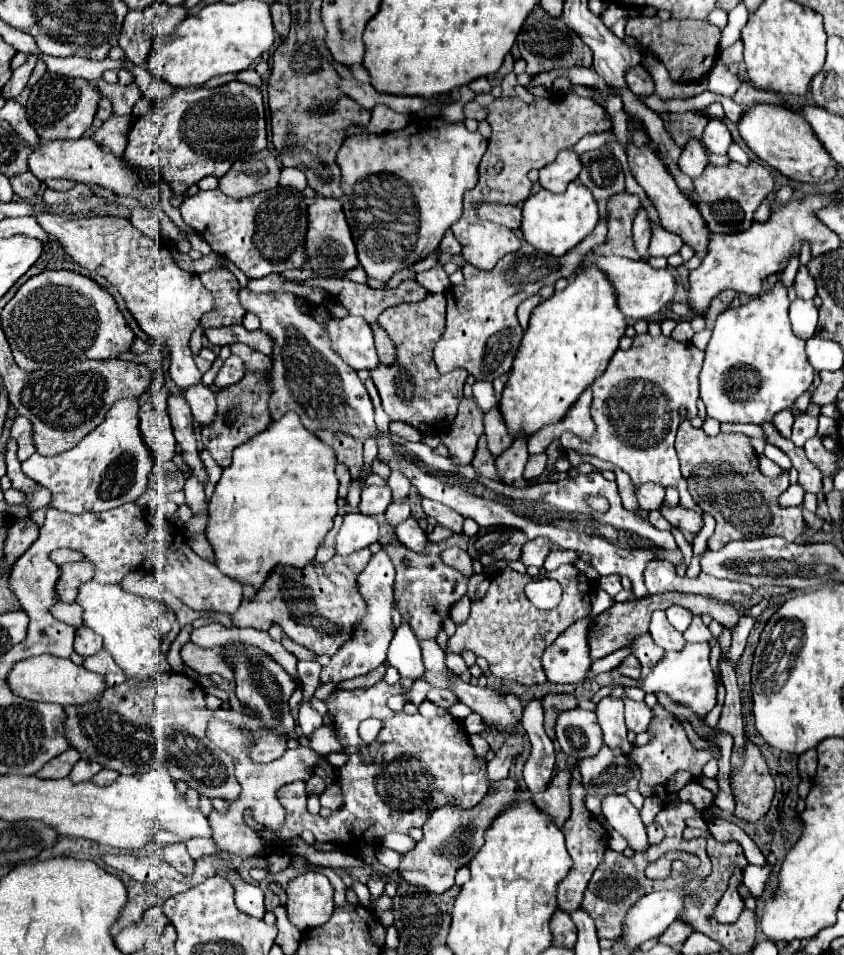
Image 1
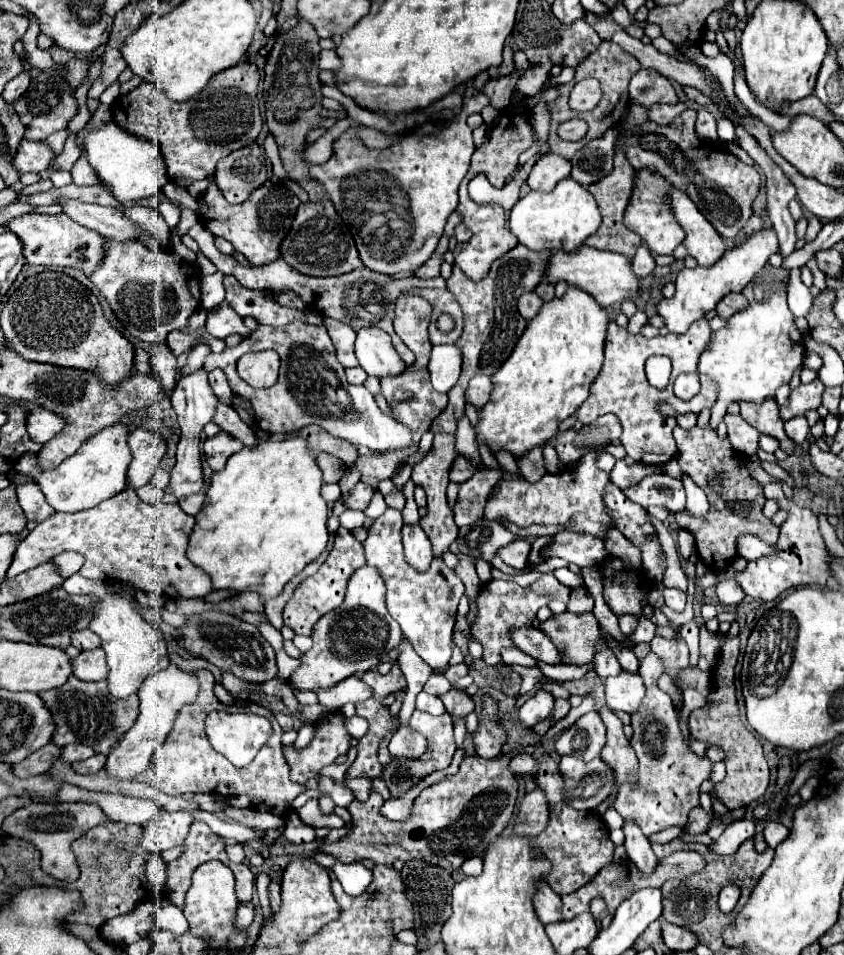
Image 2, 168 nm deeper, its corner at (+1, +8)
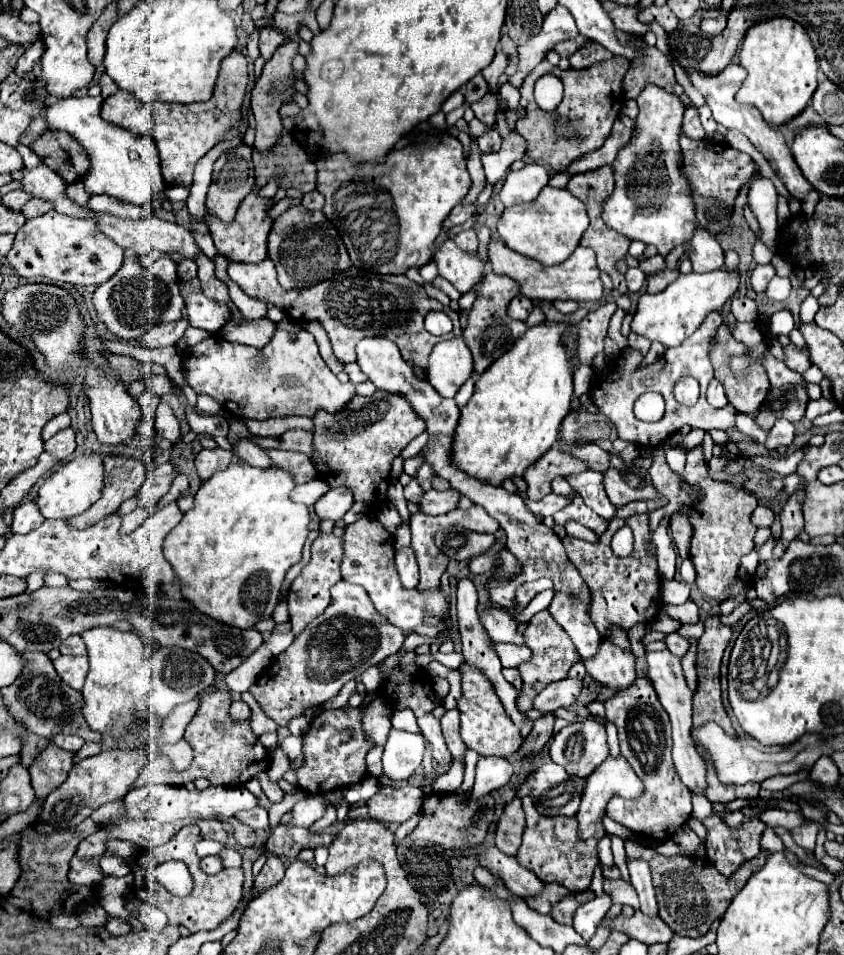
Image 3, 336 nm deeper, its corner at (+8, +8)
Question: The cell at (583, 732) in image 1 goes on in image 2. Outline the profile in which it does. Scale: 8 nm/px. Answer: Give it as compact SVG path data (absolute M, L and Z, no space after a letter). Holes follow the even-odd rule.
M597 711L579 717L555 741L555 751L559 755L571 755L585 763L599 757L603 747L605 747L605 723Z

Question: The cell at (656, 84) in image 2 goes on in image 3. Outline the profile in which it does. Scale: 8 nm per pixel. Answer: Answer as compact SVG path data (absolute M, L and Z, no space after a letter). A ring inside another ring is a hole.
M648 83L638 95L638 117L634 137L620 149L614 167L616 189L604 205L604 223L630 237L654 245L660 255L668 255L674 247L686 243L696 229L692 191L680 173L680 125L682 101L658 85Z

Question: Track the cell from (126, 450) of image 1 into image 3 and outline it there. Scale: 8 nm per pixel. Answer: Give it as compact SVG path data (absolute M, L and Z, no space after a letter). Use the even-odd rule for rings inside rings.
M82 453L44 479L36 503L46 519L70 519L84 513L96 499L100 499L100 485L104 485L104 457L100 453Z

